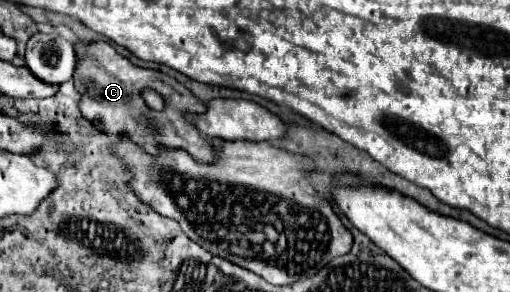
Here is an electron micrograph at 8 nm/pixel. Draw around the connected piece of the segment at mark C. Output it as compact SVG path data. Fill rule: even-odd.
M77 43L77 55L85 55L85 59L77 63L75 69L75 87L83 95L81 99L81 115L89 119L99 131L109 135L129 135L135 139L135 143L143 145L143 149L151 155L157 153L157 145L167 147L183 147L187 149L195 159L199 161L211 161L213 151L211 143L201 137L187 119L183 119L183 111L203 111L203 101L199 101L191 91L181 87L175 81L175 87L171 85L169 77L157 69L145 69L133 65L127 57L119 55L109 43L91 43L87 47L81 47ZM151 87L167 99L165 111L151 111L143 99L139 97L139 89Z

